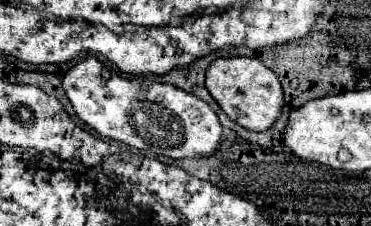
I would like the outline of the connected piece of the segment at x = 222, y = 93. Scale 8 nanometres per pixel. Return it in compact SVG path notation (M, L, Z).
M231 57L213 61L207 69L205 87L229 119L251 131L267 131L273 127L273 123L281 117L285 105L277 75L257 57Z

